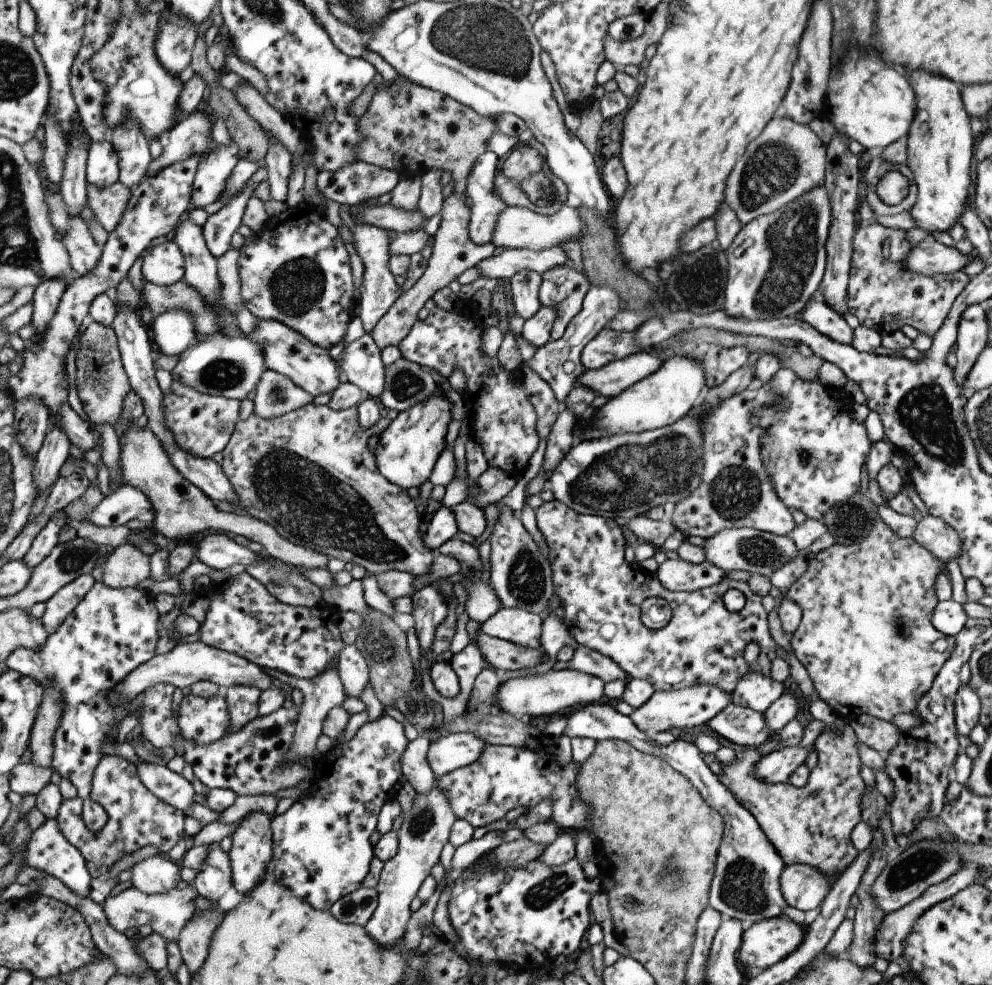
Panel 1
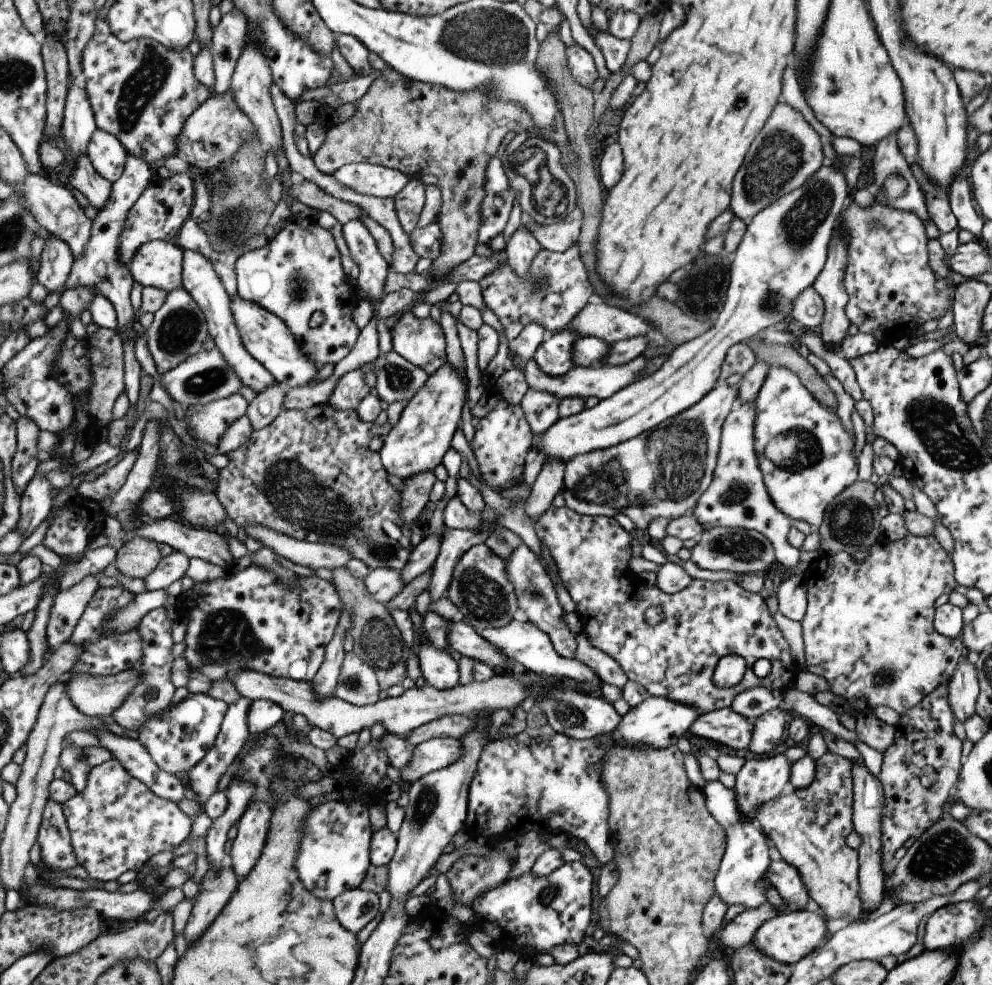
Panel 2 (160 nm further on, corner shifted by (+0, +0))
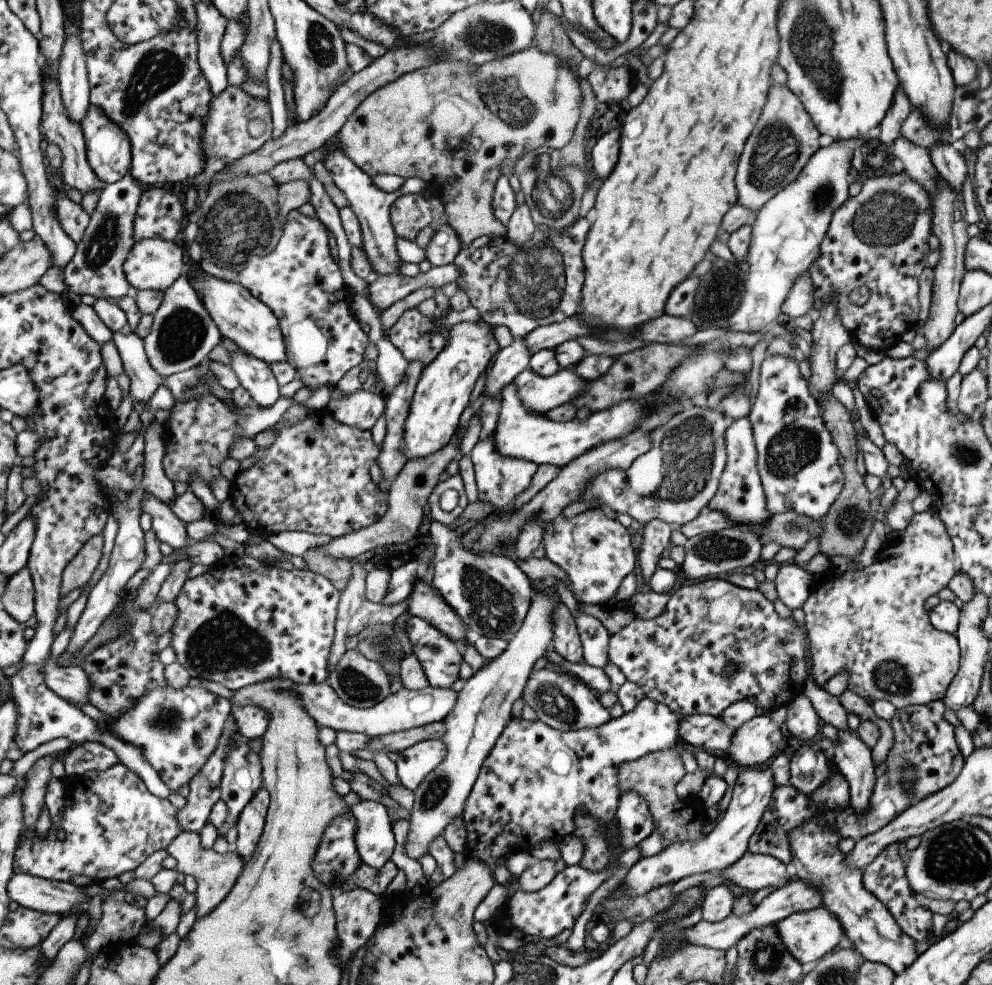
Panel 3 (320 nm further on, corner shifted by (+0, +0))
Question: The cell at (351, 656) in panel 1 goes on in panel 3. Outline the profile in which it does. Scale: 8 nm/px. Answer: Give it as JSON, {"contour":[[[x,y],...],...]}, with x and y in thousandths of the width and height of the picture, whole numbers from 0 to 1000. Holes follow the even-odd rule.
{"contour":[[[360,659],[348,660],[335,681],[331,682],[327,692],[336,701],[336,704],[344,713],[358,717],[358,719],[373,719],[393,705],[393,692],[386,682],[386,678],[380,672],[367,668]]]}

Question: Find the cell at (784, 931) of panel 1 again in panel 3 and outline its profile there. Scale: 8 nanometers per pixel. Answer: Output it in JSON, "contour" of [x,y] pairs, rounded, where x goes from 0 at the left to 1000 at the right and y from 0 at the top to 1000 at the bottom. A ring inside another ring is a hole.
{"contour":[[[823,921],[814,925],[806,925],[785,936],[779,938],[783,946],[783,954],[787,954],[789,962],[793,964],[805,977],[807,981],[815,982],[821,977],[841,965],[851,956],[850,947],[846,936],[838,926],[834,926],[830,921]]]}

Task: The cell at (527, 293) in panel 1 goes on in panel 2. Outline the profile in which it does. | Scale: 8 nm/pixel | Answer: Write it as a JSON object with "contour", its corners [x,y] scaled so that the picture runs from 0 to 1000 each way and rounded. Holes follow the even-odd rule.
{"contour":[[[523,228],[521,234],[513,240],[507,256],[509,266],[515,272],[519,281],[527,281],[533,273],[535,264],[544,254],[541,244],[527,228]]]}

